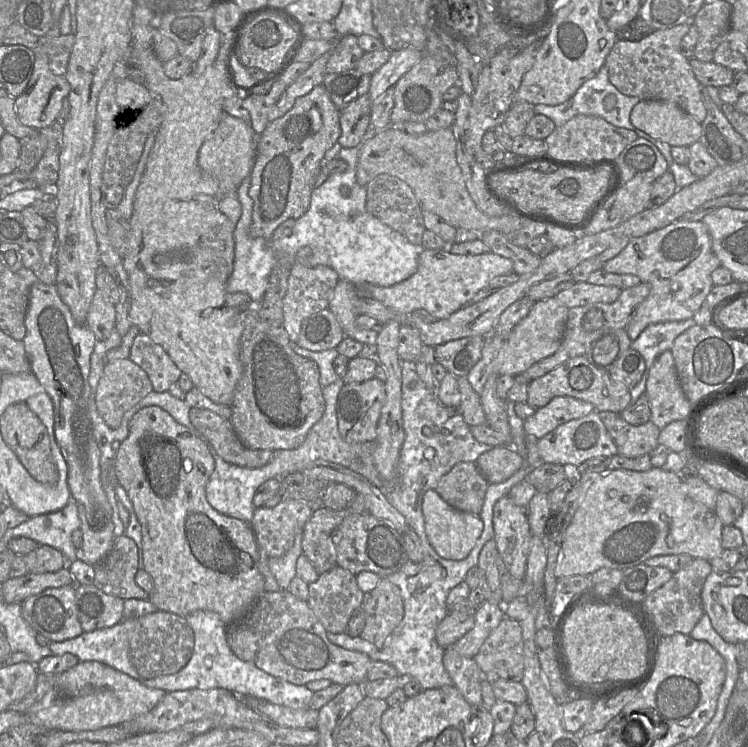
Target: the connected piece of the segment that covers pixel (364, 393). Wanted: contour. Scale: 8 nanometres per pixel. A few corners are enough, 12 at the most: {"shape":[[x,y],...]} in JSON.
{"shape":[[375,377],[343,384],[341,437],[374,441],[385,398]]}

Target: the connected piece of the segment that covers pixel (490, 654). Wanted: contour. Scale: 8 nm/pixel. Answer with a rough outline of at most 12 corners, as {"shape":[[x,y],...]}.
{"shape":[[504,617],[474,659],[491,678],[521,682],[521,622]]}

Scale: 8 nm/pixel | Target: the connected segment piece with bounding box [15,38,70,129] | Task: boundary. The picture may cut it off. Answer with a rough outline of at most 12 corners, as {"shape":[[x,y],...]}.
{"shape":[[41,38],[34,70],[15,100],[22,125],[55,122],[70,93],[65,76],[51,71]]}

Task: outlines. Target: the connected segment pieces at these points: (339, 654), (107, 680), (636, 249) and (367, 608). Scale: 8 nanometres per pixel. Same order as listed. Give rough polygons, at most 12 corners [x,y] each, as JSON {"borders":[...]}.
{"borders":[[[261,594],[226,638],[294,685],[363,685],[371,658],[333,644],[308,602]],[[79,661],[28,709],[45,730],[97,730],[165,691]],[[677,220],[603,264],[650,285],[626,331],[692,318],[721,266],[702,221]],[[381,577],[364,593],[359,636],[382,648],[403,619],[399,588]]]}

